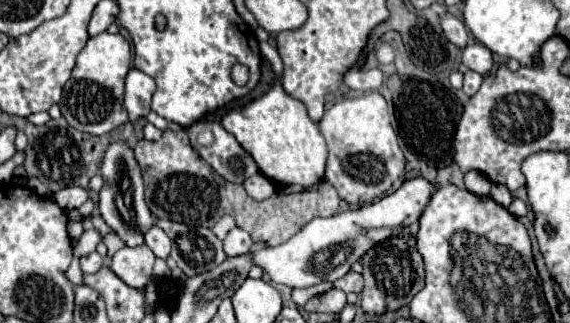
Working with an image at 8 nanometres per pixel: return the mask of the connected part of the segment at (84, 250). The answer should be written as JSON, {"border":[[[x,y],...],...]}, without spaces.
{"border":[[[96,228],[84,230],[84,234],[80,236],[78,244],[74,246],[74,256],[80,258],[80,256],[84,256],[84,254],[88,254],[88,252],[94,252],[100,240],[102,240],[102,236],[100,236],[100,232],[98,232]]]}

